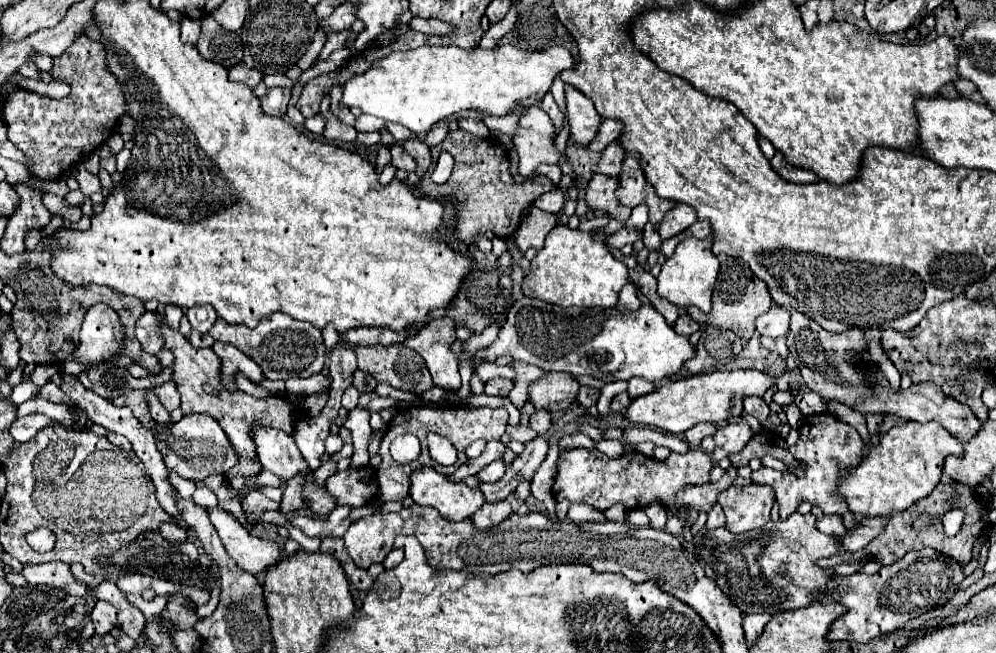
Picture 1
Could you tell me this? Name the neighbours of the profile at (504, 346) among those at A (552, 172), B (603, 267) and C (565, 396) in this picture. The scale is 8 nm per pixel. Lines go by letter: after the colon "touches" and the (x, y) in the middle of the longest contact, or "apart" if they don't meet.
A: apart
B: touches (568, 306)
C: touches (561, 371)

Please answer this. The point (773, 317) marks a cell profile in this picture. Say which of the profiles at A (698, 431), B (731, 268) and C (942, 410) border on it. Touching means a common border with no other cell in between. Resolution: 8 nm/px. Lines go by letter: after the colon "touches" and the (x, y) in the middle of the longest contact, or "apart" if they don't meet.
A: apart
B: touches (759, 315)
C: touches (789, 322)

